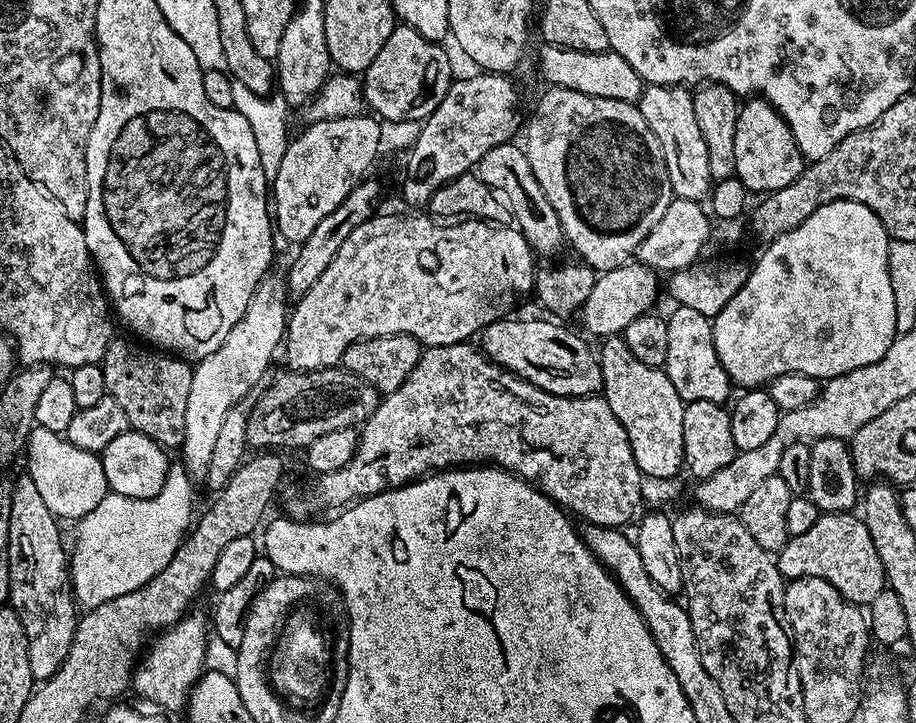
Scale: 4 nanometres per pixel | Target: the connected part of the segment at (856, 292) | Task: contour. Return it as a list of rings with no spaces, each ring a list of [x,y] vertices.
[[[835,200],[826,206],[818,206],[806,222],[794,226],[794,230],[784,232],[777,240],[771,241],[768,248],[760,256],[760,261],[751,265],[746,282],[730,302],[726,302],[716,317],[712,320],[712,333],[714,334],[714,346],[722,366],[726,370],[729,381],[733,385],[741,384],[741,389],[756,390],[761,386],[767,386],[780,376],[790,374],[806,374],[814,377],[817,382],[827,382],[834,376],[841,376],[850,370],[858,370],[858,366],[870,366],[870,362],[878,362],[886,350],[890,350],[892,341],[896,339],[896,311],[894,310],[894,286],[890,282],[890,270],[888,269],[888,245],[890,237],[882,222],[869,208],[858,202],[849,200]]]

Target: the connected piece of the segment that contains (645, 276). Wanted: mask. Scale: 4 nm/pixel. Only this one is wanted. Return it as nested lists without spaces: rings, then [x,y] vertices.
[[[629,262],[621,268],[599,273],[594,290],[590,290],[590,298],[582,309],[585,328],[583,331],[589,337],[600,336],[599,338],[623,334],[626,326],[634,322],[634,318],[649,315],[653,311],[652,303],[656,300],[656,291],[659,288],[661,291],[662,288],[661,281],[659,284],[656,280],[659,280],[657,273],[639,262]]]

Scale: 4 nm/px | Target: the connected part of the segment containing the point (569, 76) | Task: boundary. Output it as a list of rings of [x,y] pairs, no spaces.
[[[544,46],[540,52],[540,72],[548,79],[549,85],[578,90],[582,94],[590,94],[598,98],[614,98],[629,102],[639,101],[646,85],[640,76],[617,52],[582,52],[569,48]]]

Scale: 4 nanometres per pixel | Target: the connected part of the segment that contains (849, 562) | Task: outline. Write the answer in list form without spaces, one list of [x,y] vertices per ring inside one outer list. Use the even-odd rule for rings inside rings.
[[[826,512],[806,534],[785,542],[778,553],[778,567],[785,581],[811,578],[825,580],[850,604],[871,606],[878,594],[886,591],[884,567],[878,558],[874,540],[866,530],[863,519],[852,512]]]

